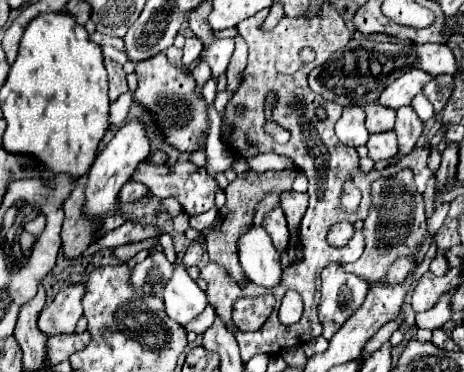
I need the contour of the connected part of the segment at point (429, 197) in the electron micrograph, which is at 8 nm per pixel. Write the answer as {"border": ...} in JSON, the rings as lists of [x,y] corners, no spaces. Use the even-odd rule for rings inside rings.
{"border":[[[435,177],[431,178],[425,192],[423,193],[423,198],[425,202],[425,215],[427,220],[429,220],[433,214],[433,203],[435,200],[435,184]]]}

